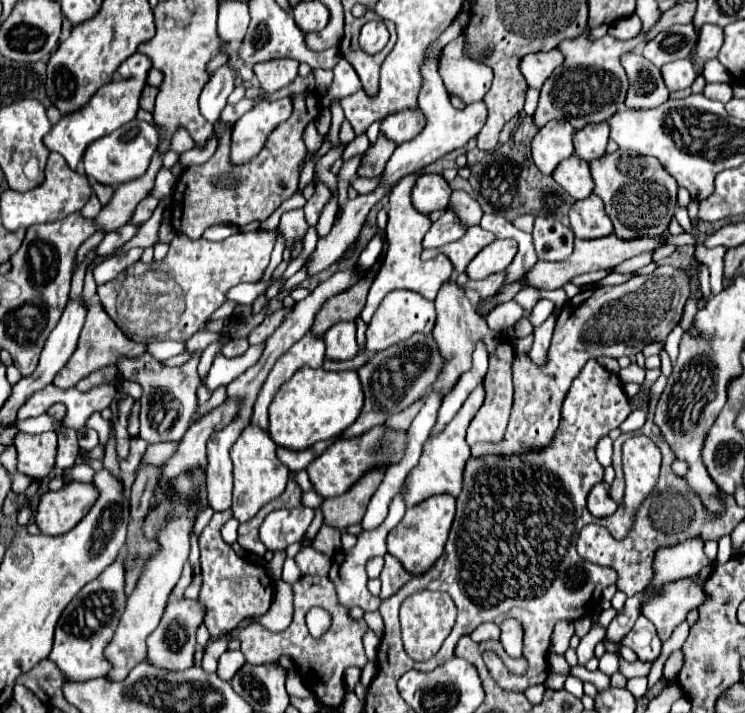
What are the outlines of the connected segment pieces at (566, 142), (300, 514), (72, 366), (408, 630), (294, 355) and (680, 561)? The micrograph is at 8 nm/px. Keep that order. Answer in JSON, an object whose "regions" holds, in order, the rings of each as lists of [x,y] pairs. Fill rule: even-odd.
{"regions":[[[[548,121],[532,139],[532,159],[536,167],[552,175],[562,159],[568,159],[572,151],[574,127],[568,121]]],[[[302,505],[294,509],[272,511],[260,527],[260,539],[270,551],[286,549],[290,543],[302,541],[312,519],[314,519],[314,509]]],[[[92,301],[88,307],[88,315],[86,315],[86,323],[84,329],[80,333],[80,341],[78,341],[78,349],[74,351],[74,355],[70,357],[70,361],[66,363],[66,367],[56,375],[54,385],[60,389],[70,389],[74,387],[80,379],[88,377],[92,371],[116,365],[120,357],[136,358],[146,352],[145,345],[136,342],[127,337],[116,325],[114,321],[104,313],[100,301]]],[[[422,590],[415,596],[409,596],[400,607],[402,641],[406,647],[406,653],[414,661],[432,659],[442,647],[444,639],[450,635],[454,623],[456,623],[456,605],[447,593]]],[[[306,333],[298,343],[292,345],[292,349],[282,355],[276,365],[272,367],[264,387],[260,389],[260,395],[254,403],[254,415],[252,415],[252,423],[266,429],[268,427],[268,405],[272,401],[272,397],[276,395],[276,391],[280,389],[282,383],[286,383],[294,371],[298,371],[300,367],[304,365],[310,365],[310,367],[322,367],[324,365],[324,355],[326,351],[326,345],[324,345],[324,339],[320,335],[314,335],[314,333]]],[[[692,539],[674,547],[664,547],[658,549],[656,557],[654,557],[654,579],[652,585],[664,585],[682,577],[690,577],[690,575],[698,575],[704,567],[714,565],[714,561],[710,561],[704,551],[702,551],[702,543]]]]}

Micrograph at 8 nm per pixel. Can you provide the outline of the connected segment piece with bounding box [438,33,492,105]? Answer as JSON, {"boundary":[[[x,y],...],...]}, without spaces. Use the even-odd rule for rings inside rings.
{"boundary":[[[464,33],[450,41],[440,59],[438,73],[448,95],[456,95],[464,105],[480,101],[492,83],[492,69],[470,61],[464,53]]]}

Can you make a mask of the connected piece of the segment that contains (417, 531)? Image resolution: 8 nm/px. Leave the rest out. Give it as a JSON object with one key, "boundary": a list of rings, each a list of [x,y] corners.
{"boundary":[[[434,495],[414,507],[410,507],[404,515],[404,519],[400,521],[400,525],[388,535],[388,553],[394,555],[404,569],[408,569],[408,573],[412,573],[414,577],[420,573],[426,573],[442,555],[446,539],[448,539],[448,531],[454,519],[454,511],[456,511],[456,499],[452,495]]]}

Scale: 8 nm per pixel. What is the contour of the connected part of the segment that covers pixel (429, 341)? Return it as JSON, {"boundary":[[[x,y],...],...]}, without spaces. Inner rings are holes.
{"boundary":[[[422,333],[410,337],[406,343],[394,345],[392,349],[372,355],[372,359],[358,369],[358,377],[364,389],[362,413],[358,415],[358,421],[354,421],[354,425],[350,425],[350,429],[346,429],[342,435],[358,437],[366,429],[382,425],[390,415],[410,407],[416,399],[420,399],[424,393],[430,391],[440,367],[442,367],[442,357],[438,353],[434,337]]]}

